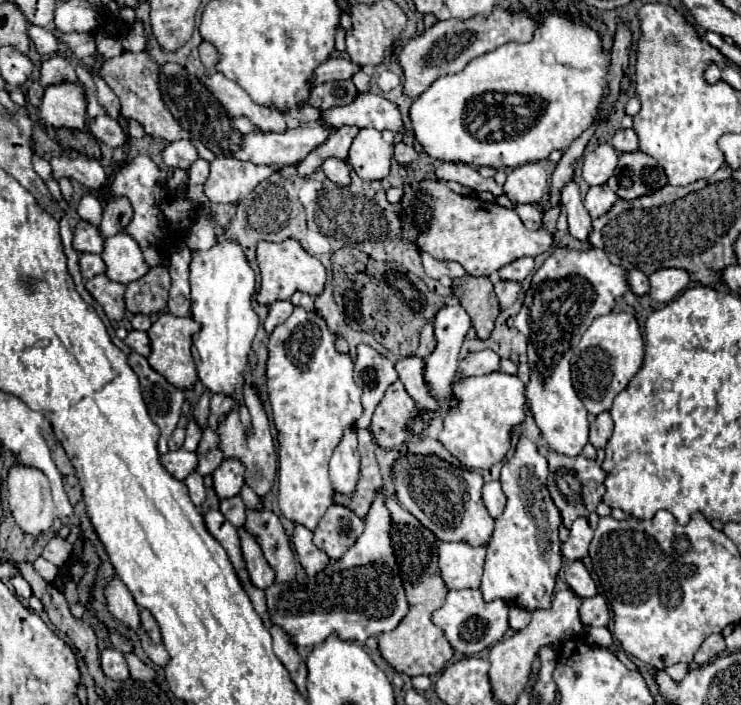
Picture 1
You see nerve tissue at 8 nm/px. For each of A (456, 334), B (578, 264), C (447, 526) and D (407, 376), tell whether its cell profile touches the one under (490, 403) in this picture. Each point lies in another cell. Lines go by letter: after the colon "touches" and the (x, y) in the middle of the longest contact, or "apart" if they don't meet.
A: touches (452, 384)
B: touches (526, 399)
C: touches (471, 469)
D: touches (458, 400)

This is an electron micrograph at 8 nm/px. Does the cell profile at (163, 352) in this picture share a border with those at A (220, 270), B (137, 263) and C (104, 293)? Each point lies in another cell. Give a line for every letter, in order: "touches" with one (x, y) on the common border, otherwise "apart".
A: touches (191, 345)
B: apart
C: apart

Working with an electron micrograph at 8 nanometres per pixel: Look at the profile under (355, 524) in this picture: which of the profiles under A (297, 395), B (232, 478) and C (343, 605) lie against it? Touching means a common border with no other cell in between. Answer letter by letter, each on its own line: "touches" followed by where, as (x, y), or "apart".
A: touches (322, 515)
B: apart
C: touches (352, 545)

